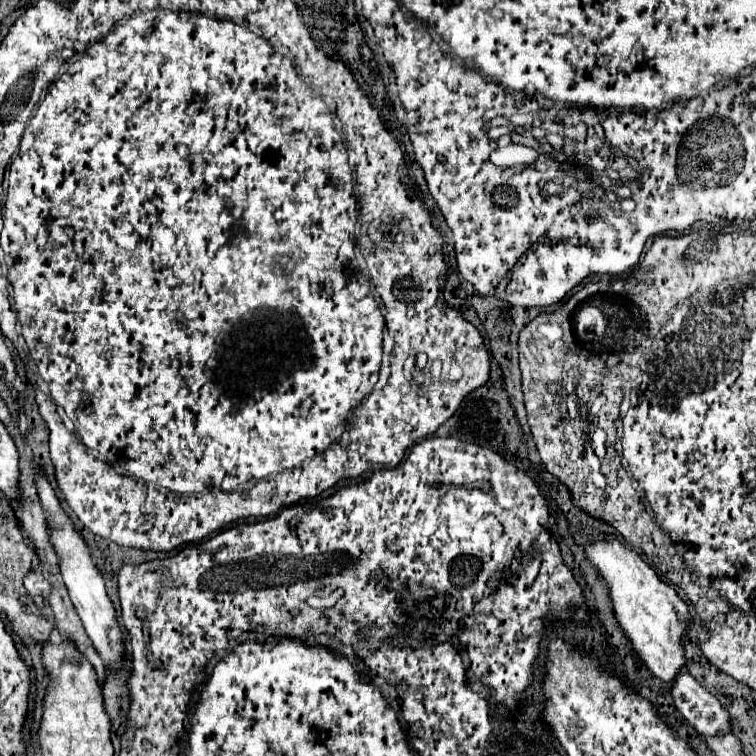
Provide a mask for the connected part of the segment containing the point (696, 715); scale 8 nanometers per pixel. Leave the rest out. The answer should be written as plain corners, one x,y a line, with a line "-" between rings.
681,670
671,684
675,708
699,734
729,732
729,714
719,700
709,694
687,670

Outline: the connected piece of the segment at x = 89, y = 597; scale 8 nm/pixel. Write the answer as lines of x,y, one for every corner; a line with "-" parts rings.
35,464
35,470
37,470
35,488
37,488
37,494
39,494
41,508
45,512
47,526
49,526
49,542
51,542
51,546
53,546
57,558
59,558
59,570
61,570
61,576
63,576
67,590
69,590
71,602
75,604
79,618
83,620
83,626
85,626
89,638
93,640
93,646
97,648
103,664
111,666
111,668
119,668
119,662
121,662
121,656
123,656
123,636
121,636
119,624
115,620
115,608
113,608
111,600
107,598
103,578
101,578
95,562
91,558
89,546
85,544
83,536
75,530
69,514
61,508
61,502
59,502
55,490
53,490
53,486
47,480
43,466

